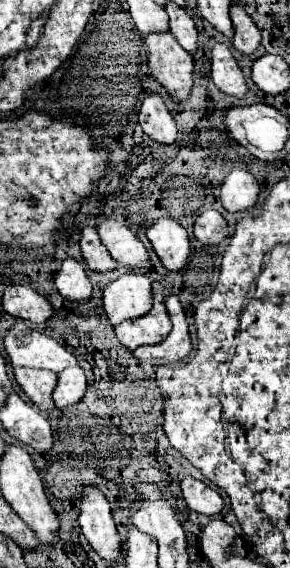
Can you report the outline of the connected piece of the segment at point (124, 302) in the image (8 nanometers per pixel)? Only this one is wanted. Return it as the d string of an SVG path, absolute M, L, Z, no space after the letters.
M125 272L103 290L103 308L109 322L117 326L123 320L143 316L151 308L151 280L145 274Z

